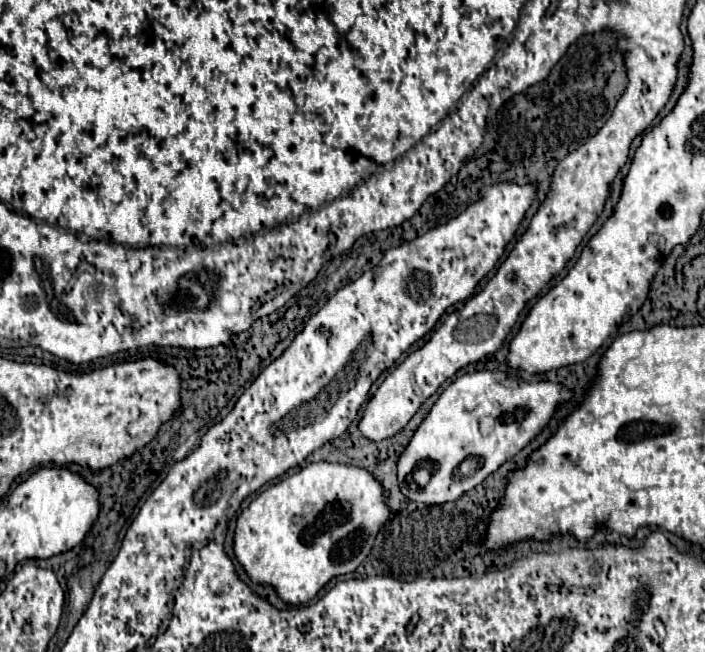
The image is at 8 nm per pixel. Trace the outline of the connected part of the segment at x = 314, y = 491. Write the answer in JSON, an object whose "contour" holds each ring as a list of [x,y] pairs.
{"contour":[[[313,462],[299,472],[271,484],[239,516],[235,528],[235,556],[257,584],[271,584],[287,604],[305,604],[335,576],[351,574],[371,554],[377,534],[389,522],[385,490],[373,472],[339,464]]]}

